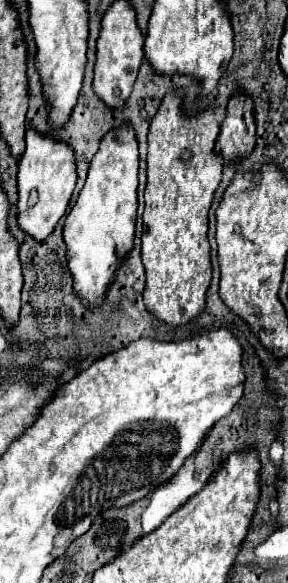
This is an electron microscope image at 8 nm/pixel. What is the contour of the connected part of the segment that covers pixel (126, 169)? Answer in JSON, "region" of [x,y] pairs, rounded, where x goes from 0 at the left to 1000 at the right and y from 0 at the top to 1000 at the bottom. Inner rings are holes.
{"region":[[[431,213],[382,223],[313,278],[306,305],[264,350],[222,381],[222,412],[236,422],[236,460],[257,473],[257,501],[299,525],[340,525],[361,515],[403,460],[458,425],[472,357],[479,357],[479,240],[458,216]]]}

